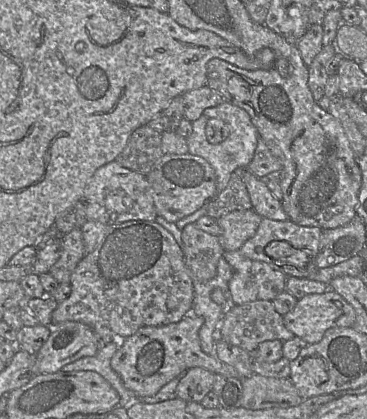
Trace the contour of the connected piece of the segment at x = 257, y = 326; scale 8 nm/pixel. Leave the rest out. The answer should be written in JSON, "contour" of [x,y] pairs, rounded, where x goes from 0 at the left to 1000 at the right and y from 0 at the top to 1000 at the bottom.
{"contour":[[[698,716],[659,728],[627,728],[594,783],[591,804],[629,823],[646,826],[689,845],[722,814],[785,814],[801,804],[774,773],[771,754],[747,735],[736,716]]]}

